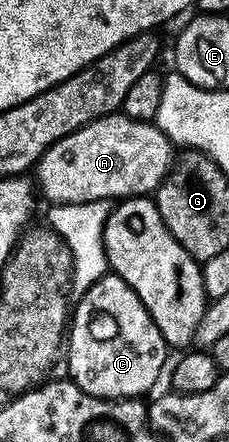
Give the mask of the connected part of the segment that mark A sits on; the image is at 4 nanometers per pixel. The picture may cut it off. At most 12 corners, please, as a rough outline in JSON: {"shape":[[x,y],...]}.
{"shape":[[116,113],[61,137],[33,175],[52,204],[158,191],[177,151]]}

